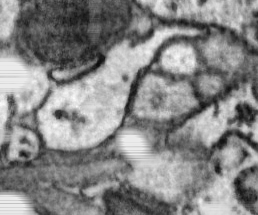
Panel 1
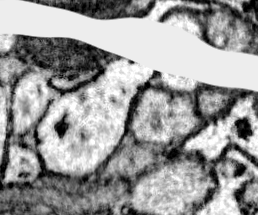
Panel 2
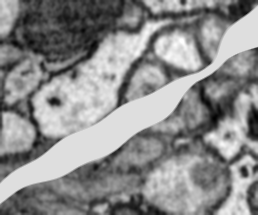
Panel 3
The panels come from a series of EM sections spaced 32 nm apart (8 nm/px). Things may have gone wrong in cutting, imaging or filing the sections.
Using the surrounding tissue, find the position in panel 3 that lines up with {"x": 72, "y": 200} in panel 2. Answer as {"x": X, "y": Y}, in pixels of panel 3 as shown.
{"x": 84, "y": 186}

